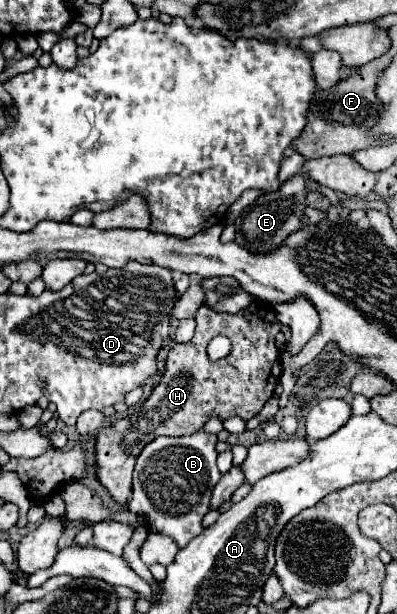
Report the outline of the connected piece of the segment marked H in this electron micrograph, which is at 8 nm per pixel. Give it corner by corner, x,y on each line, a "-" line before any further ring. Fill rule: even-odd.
256,299
236,315
218,313
202,305
196,311
194,321
194,339
170,349
164,375
142,407
136,413
100,429
96,443
98,479
118,503
128,501
136,457
152,439
162,435
192,435
212,417
224,421
236,415
248,421
262,411
264,403
272,397
274,387
280,381
282,361
280,351
274,345
274,337
282,329
282,323
278,323
270,303
-
216,335
226,335
232,341
234,351
226,359
210,361
206,357
206,345

